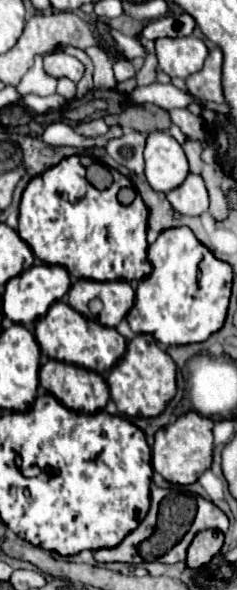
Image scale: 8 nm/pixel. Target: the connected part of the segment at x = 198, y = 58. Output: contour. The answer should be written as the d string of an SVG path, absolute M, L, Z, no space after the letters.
M188 35L178 39L158 39L156 57L160 69L170 77L186 79L192 73L198 73L208 57L208 47L202 39Z

